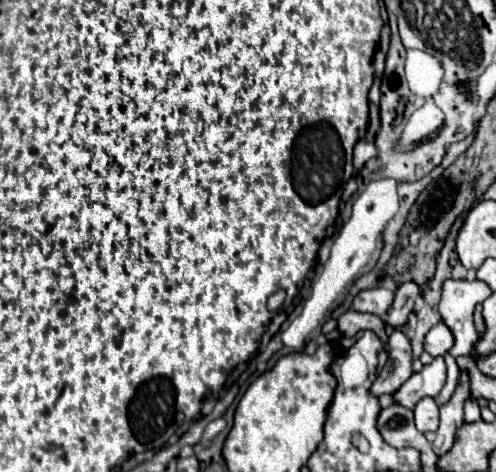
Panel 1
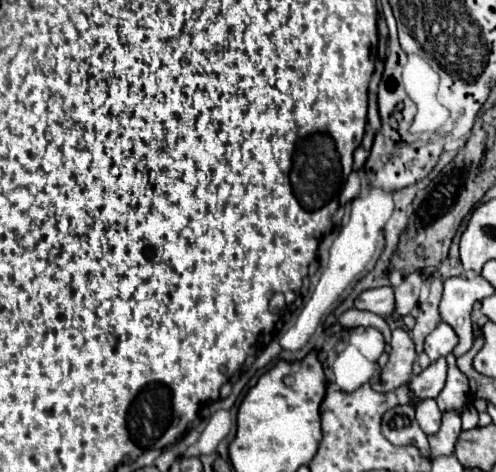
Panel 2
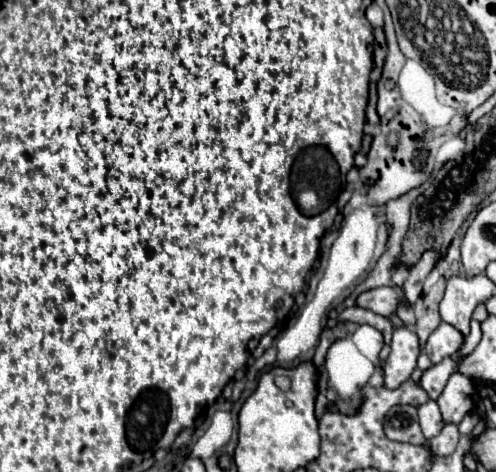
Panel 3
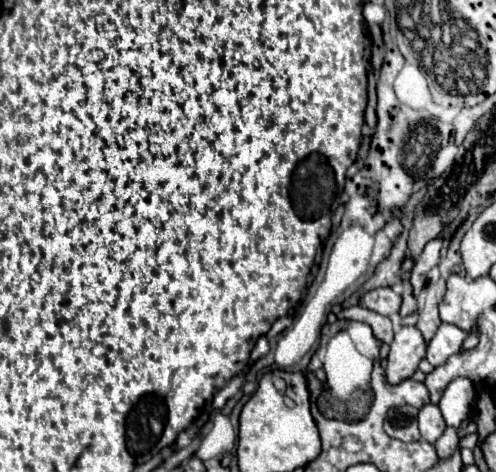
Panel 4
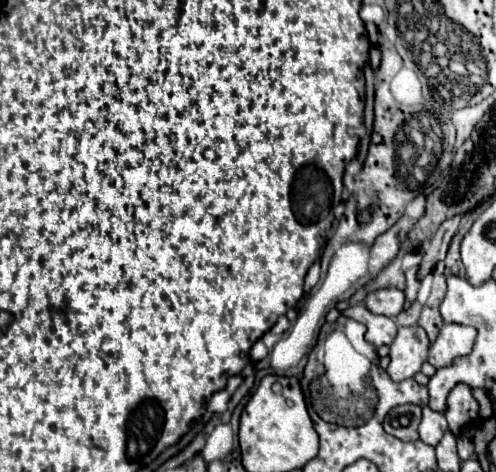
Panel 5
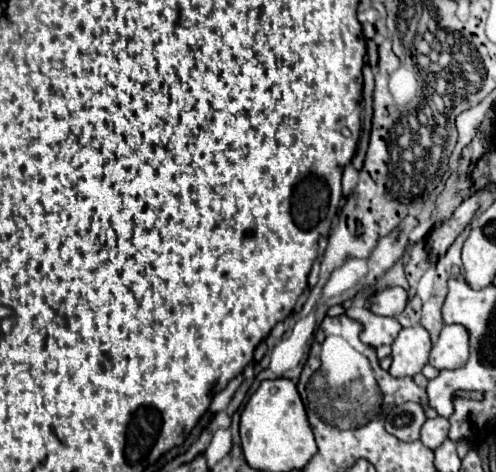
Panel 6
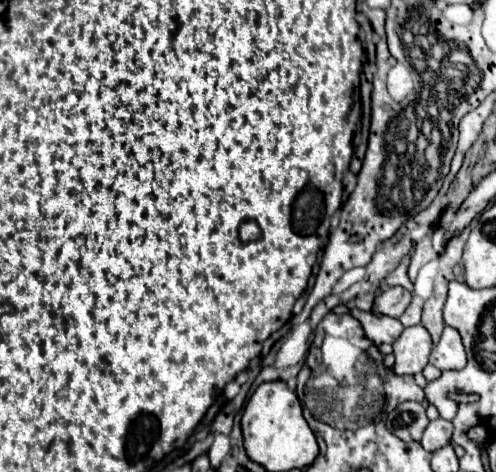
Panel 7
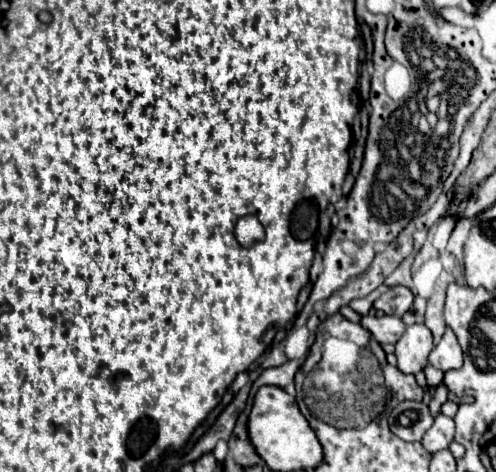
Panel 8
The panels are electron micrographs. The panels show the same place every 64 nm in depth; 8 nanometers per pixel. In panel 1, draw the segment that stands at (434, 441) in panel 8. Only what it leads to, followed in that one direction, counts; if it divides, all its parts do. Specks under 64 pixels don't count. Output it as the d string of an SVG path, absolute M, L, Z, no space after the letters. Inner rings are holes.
M422 398L416 408L414 408L414 416L416 416L416 428L420 432L430 432L438 428L438 404L434 402L434 398Z

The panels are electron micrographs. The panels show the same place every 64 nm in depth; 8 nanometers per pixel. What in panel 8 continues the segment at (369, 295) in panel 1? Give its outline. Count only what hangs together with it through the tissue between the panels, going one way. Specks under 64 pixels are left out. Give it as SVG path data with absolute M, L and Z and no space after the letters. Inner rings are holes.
M394 286L394 288L388 288L388 292L384 292L374 302L374 308L378 312L384 312L384 314L390 314L390 316L402 316L404 312L410 310L412 300L414 300L414 294L408 288Z

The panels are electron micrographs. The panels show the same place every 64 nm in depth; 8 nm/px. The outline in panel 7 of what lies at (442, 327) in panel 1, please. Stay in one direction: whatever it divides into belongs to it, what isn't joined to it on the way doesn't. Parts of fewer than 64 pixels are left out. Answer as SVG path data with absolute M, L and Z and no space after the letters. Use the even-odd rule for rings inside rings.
M446 326L440 342L432 348L430 364L438 370L460 370L466 366L466 352L462 344L462 336L456 328Z

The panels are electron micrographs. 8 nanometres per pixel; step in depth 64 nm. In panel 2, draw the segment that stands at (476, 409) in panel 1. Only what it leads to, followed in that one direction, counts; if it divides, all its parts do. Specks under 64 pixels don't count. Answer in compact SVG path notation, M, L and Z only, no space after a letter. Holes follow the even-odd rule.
M468 404L462 412L462 428L468 430L474 426L478 426L478 410L474 408L474 404Z

